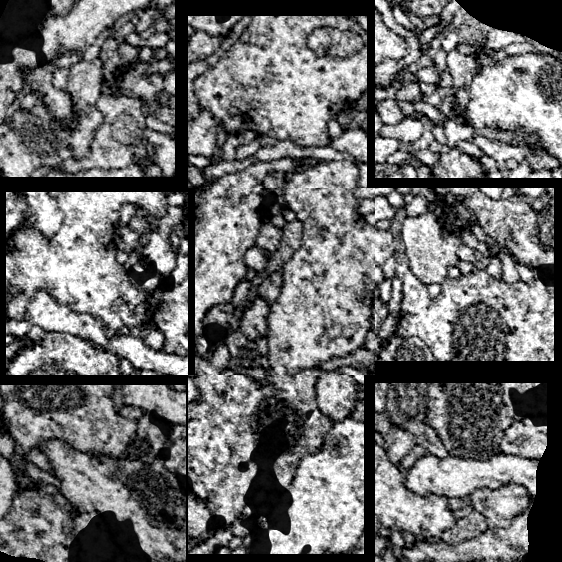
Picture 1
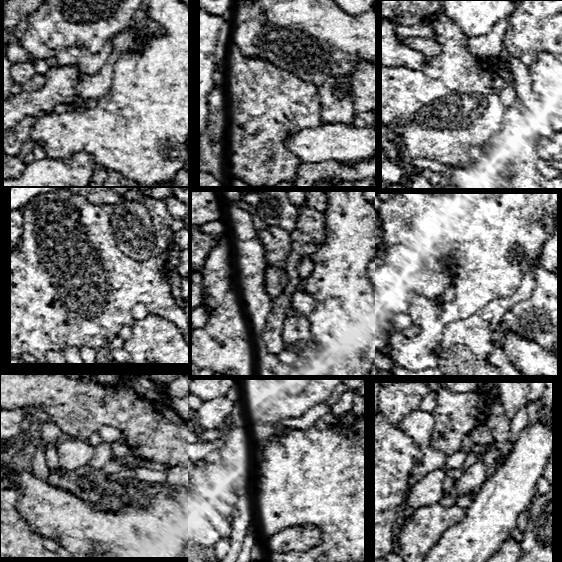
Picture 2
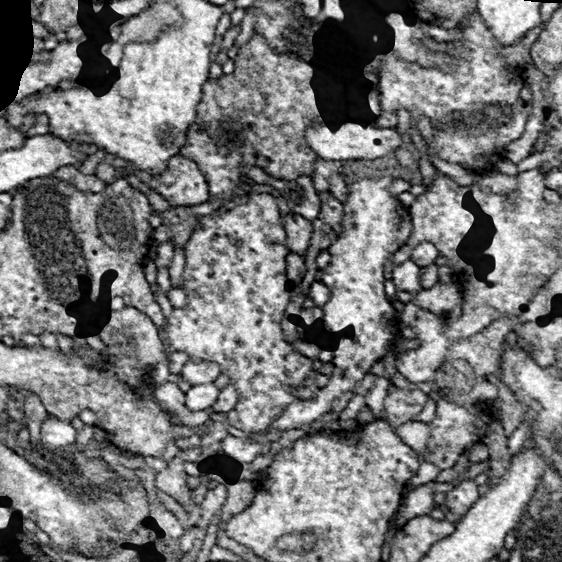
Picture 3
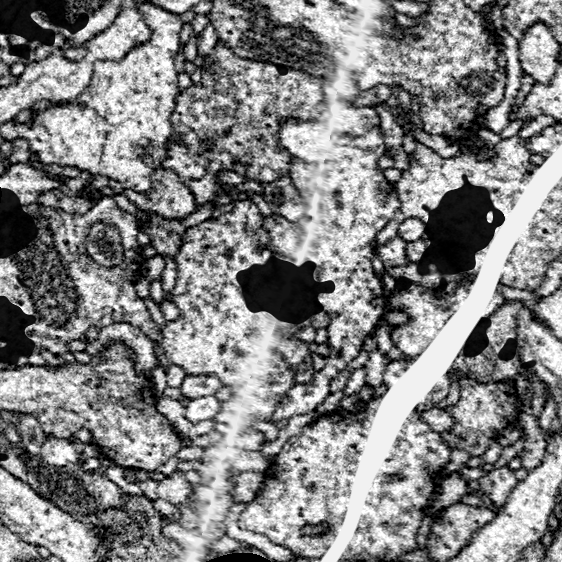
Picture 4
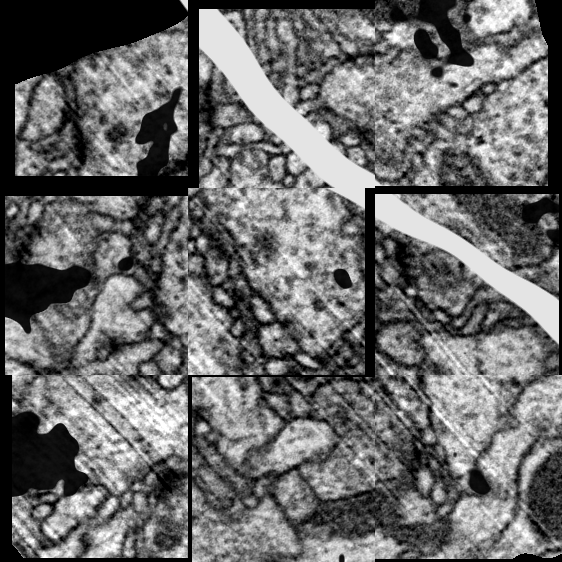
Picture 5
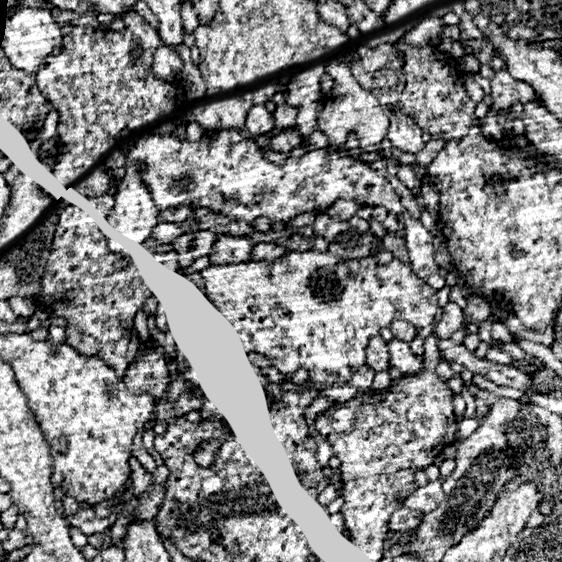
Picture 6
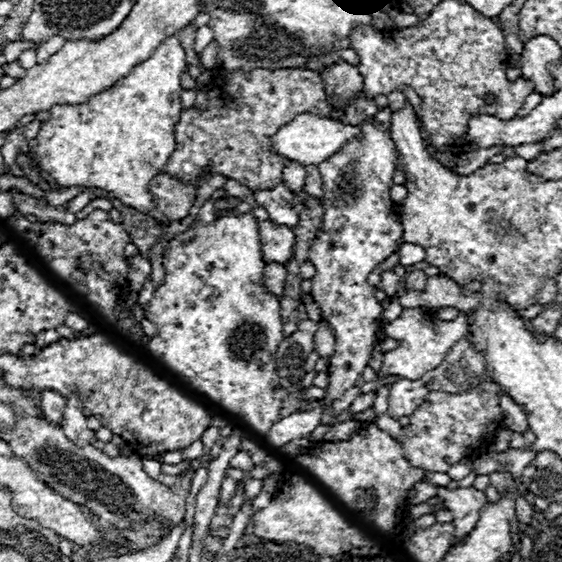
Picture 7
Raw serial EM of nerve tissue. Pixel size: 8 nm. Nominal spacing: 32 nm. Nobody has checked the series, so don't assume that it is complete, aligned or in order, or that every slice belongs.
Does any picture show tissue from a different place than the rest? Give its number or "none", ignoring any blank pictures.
none

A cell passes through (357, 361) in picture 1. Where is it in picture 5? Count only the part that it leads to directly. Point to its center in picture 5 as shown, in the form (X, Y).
(394, 305)

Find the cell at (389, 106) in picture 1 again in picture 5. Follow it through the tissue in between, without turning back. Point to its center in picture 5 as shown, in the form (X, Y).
(225, 115)

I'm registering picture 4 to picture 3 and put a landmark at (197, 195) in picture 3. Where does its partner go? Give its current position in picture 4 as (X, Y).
(183, 208)

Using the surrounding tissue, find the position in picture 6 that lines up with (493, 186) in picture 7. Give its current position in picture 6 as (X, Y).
(220, 63)

